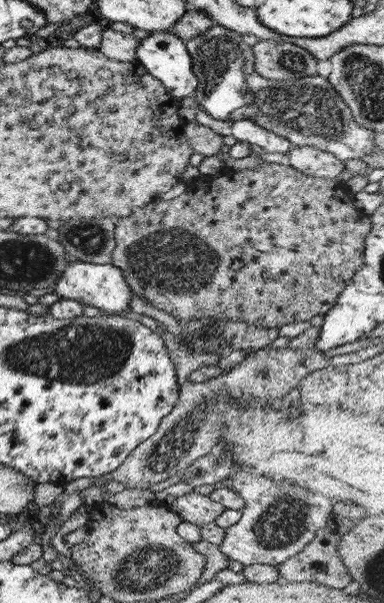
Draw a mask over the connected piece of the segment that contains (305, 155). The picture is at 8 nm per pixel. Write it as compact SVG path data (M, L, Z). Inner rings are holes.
M292 145L285 154L284 163L303 174L327 180L334 180L344 169L334 154L307 145Z

